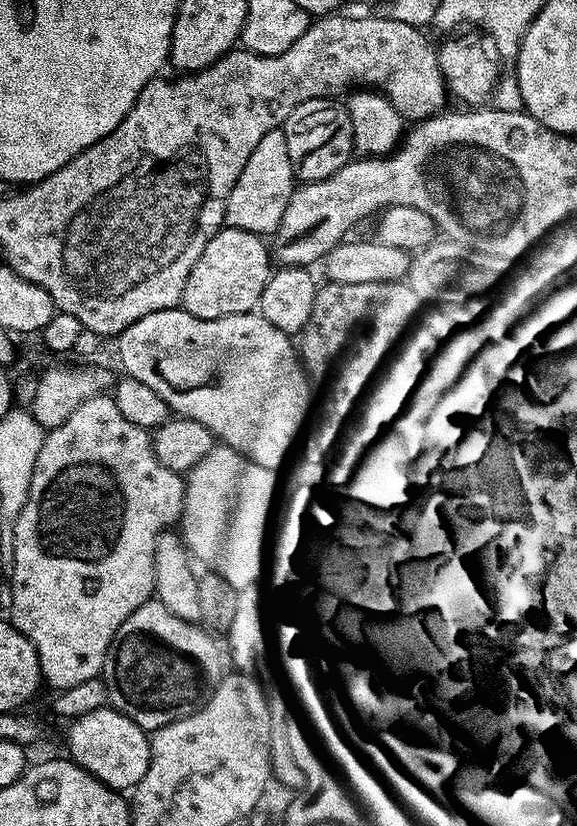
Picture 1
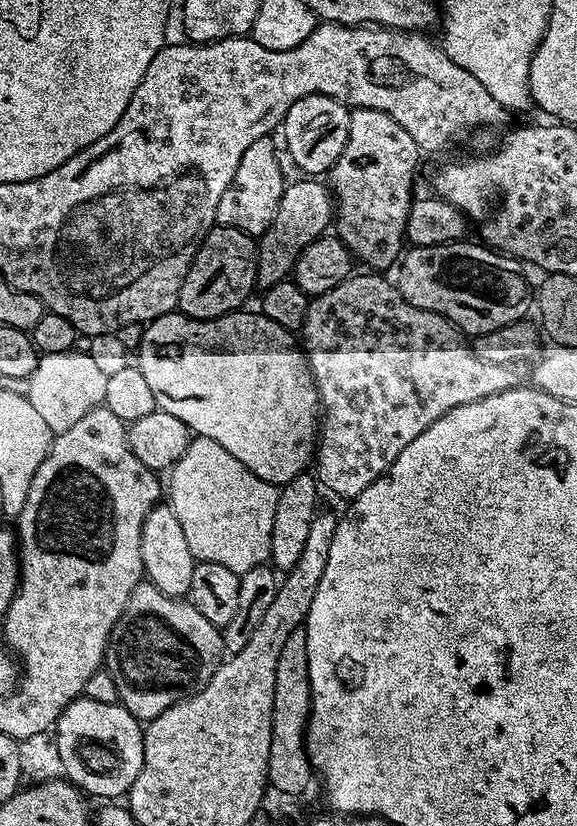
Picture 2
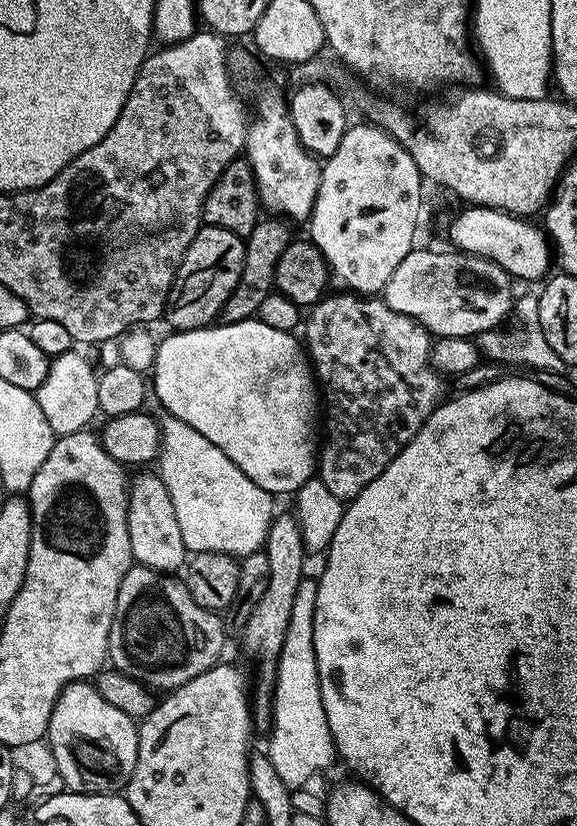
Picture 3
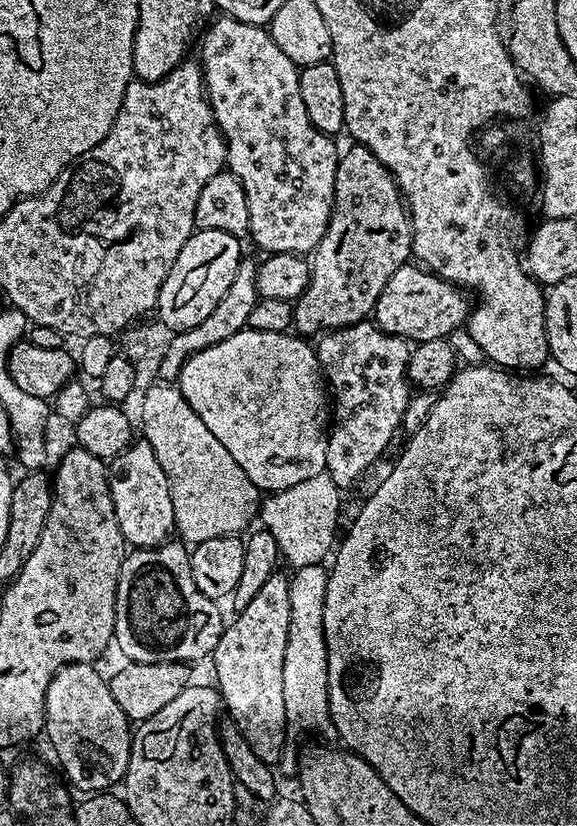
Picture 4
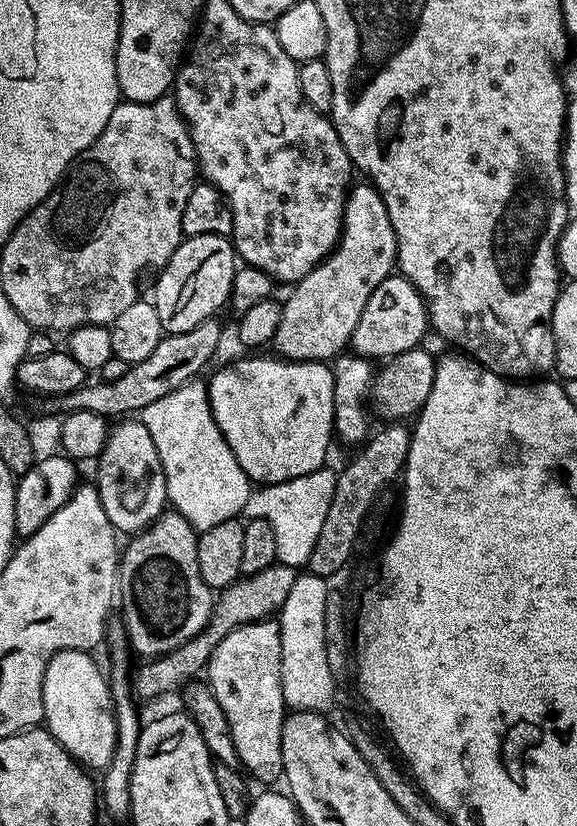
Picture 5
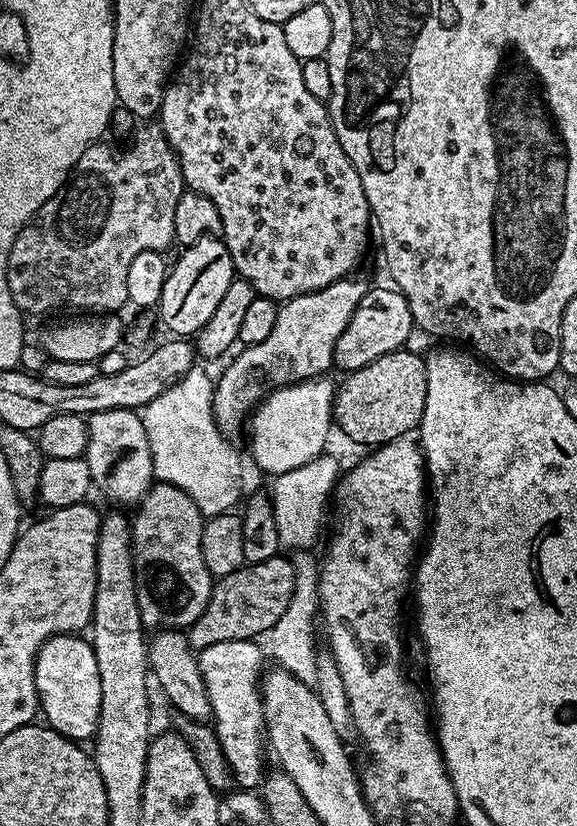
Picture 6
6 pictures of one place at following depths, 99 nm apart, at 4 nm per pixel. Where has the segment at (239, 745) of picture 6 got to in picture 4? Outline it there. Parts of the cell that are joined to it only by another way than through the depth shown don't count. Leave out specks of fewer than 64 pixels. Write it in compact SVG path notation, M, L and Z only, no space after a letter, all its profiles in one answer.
M277 570L270 578L266 578L262 590L254 594L250 606L241 608L235 613L236 621L233 624L231 621L225 627L224 633L218 638L218 646L210 657L210 664L216 667L214 684L220 693L227 715L232 723L238 726L238 730L242 730L242 738L250 742L254 754L258 754L262 762L273 766L279 765L279 760L284 756L284 734L289 731L283 694L283 662L290 627L290 596L294 591L294 584L293 582L291 584L282 572Z

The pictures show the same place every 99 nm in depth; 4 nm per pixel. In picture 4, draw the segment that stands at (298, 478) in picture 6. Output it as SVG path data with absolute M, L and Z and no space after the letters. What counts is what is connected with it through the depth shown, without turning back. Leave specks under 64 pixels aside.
M327 471L320 475L314 475L303 482L298 482L297 486L288 487L282 492L269 493L259 505L258 518L261 519L263 529L274 535L274 540L278 542L281 559L297 570L306 567L321 565L324 558L333 551L337 536L336 526L338 524L338 514L340 512L341 489Z

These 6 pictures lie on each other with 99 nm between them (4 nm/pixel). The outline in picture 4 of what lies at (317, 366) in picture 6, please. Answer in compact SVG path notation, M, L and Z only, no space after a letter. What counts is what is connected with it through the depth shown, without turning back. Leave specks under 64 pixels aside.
M352 146L341 155L336 171L336 189L332 202L332 217L328 219L328 229L320 245L310 256L308 285L295 300L292 322L301 337L312 338L317 334L337 328L349 328L352 324L367 321L373 315L378 298L390 282L394 270L409 263L412 256L412 221L408 218L406 205L388 170L374 158L368 148Z

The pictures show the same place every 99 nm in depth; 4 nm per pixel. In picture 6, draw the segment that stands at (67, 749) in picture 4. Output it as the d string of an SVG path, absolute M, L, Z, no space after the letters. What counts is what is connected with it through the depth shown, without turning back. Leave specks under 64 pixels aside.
M65 635L62 643L64 643L64 656L40 654L36 657L38 708L42 716L48 719L45 720L47 727L61 732L67 740L91 741L96 734L102 698L98 662L94 662L92 645L83 635Z

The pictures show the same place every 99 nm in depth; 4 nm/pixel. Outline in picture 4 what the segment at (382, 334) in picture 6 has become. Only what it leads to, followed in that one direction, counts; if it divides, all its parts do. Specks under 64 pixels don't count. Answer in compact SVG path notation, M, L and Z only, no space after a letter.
M409 262L403 264L398 270L394 270L390 282L386 282L386 286L382 290L382 294L378 298L374 309L374 323L381 331L388 332L392 336L403 337L409 342L443 340L451 337L451 332L454 331L459 324L461 327L461 325L467 321L470 311L470 300L468 304L467 298L469 299L455 284L448 284L445 280L441 279L440 276L435 276L432 272L425 270L423 267Z

